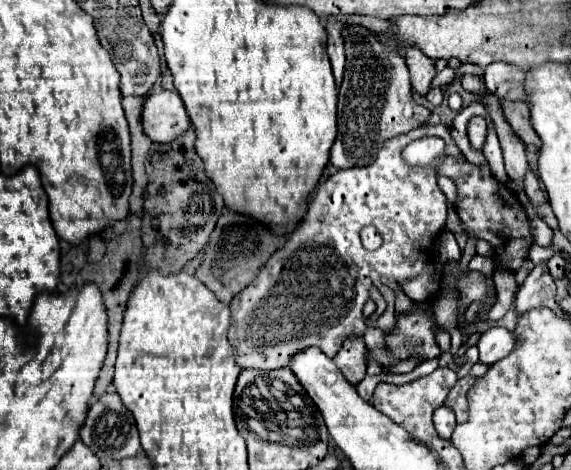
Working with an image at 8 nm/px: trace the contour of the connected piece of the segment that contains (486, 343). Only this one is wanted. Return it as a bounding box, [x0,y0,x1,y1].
[477,328,517,364]

